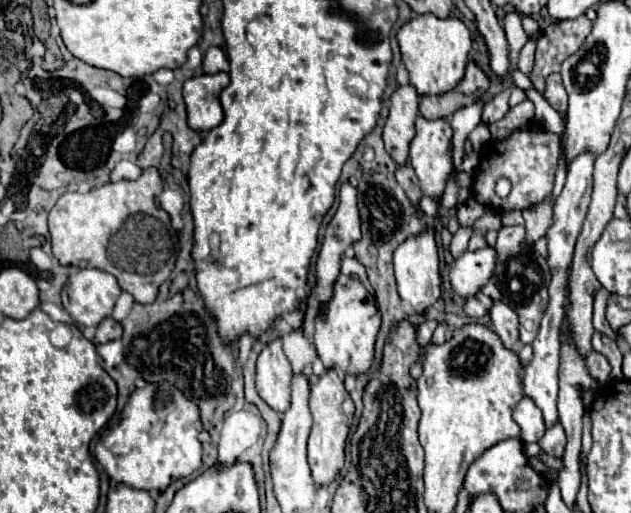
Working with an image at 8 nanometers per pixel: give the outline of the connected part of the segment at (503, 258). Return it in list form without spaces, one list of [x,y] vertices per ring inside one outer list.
[[[503,226],[499,230],[497,246],[495,246],[497,254],[499,254],[497,268],[495,268],[495,274],[491,276],[489,284],[485,284],[485,288],[481,288],[481,292],[491,298],[507,302],[519,314],[519,340],[523,344],[531,344],[533,338],[537,336],[541,316],[549,302],[547,286],[549,286],[551,274],[549,274],[549,266],[547,266],[545,258],[539,256],[533,250],[533,246],[523,244],[523,236],[525,236],[523,226]]]

